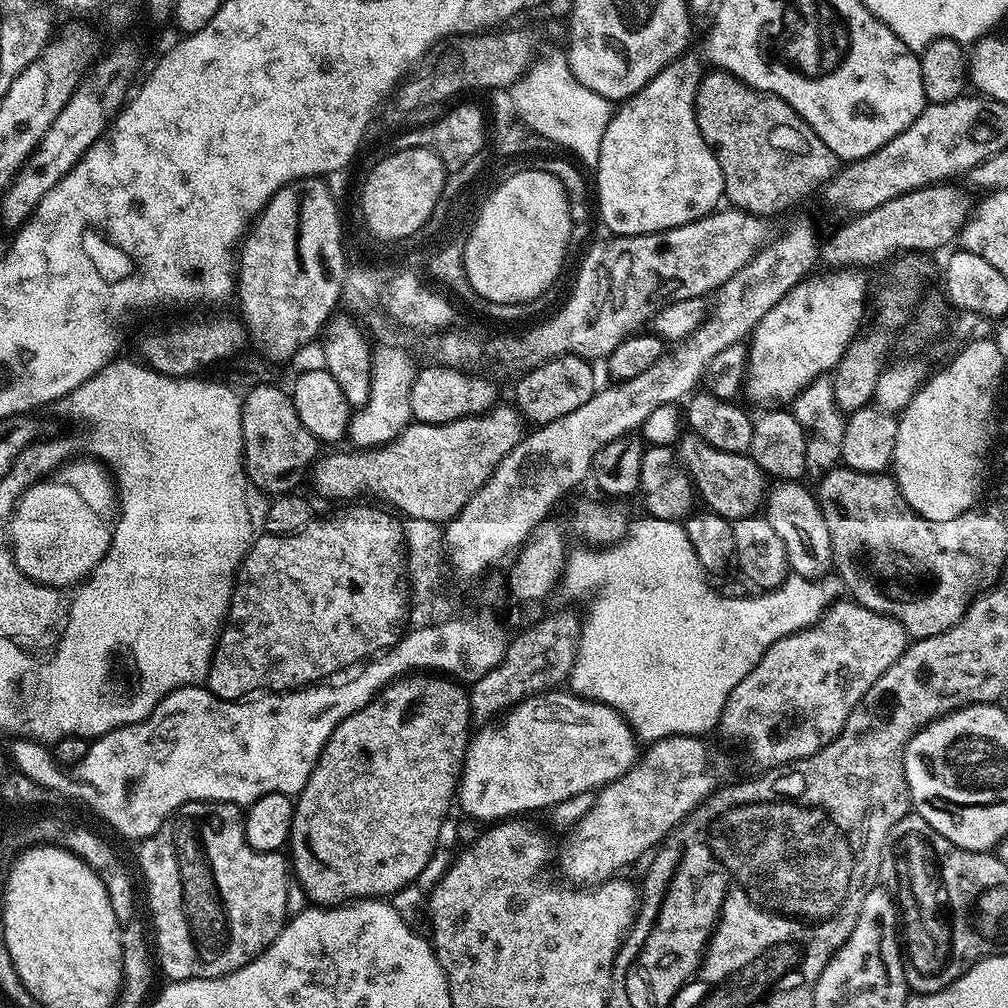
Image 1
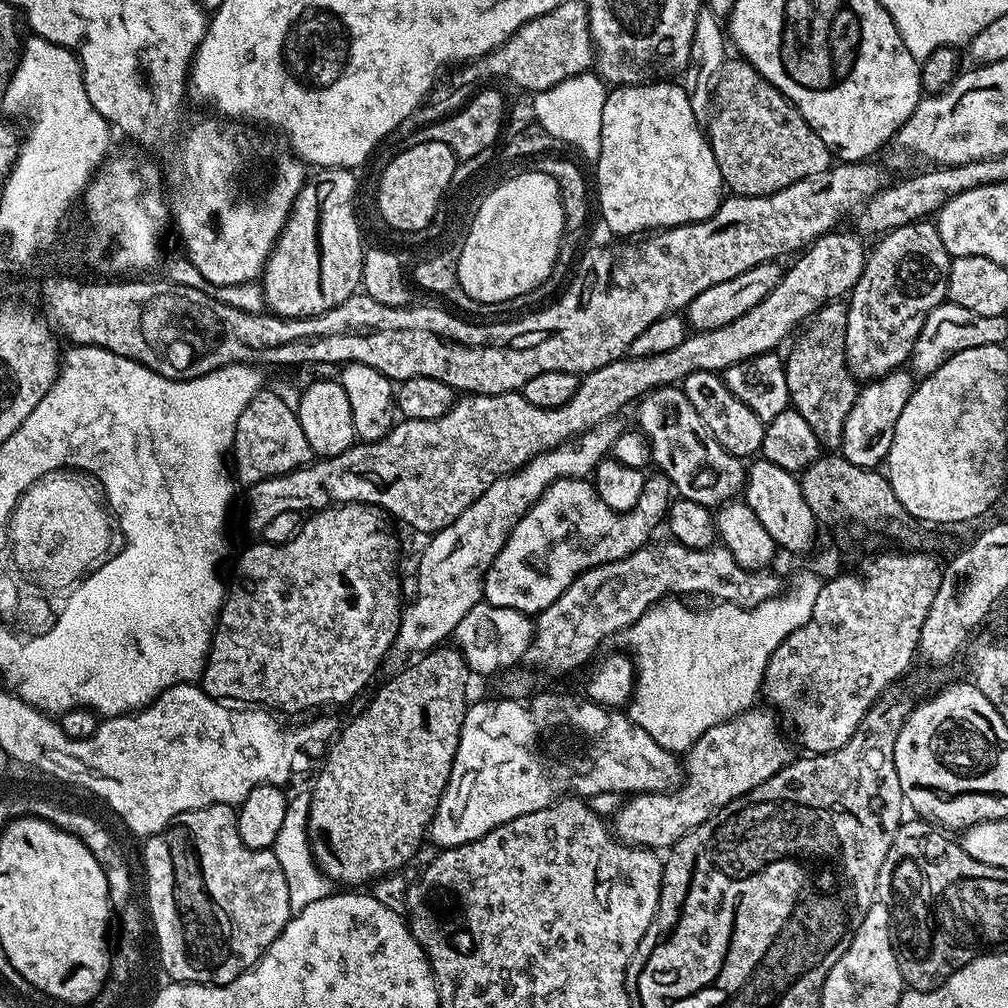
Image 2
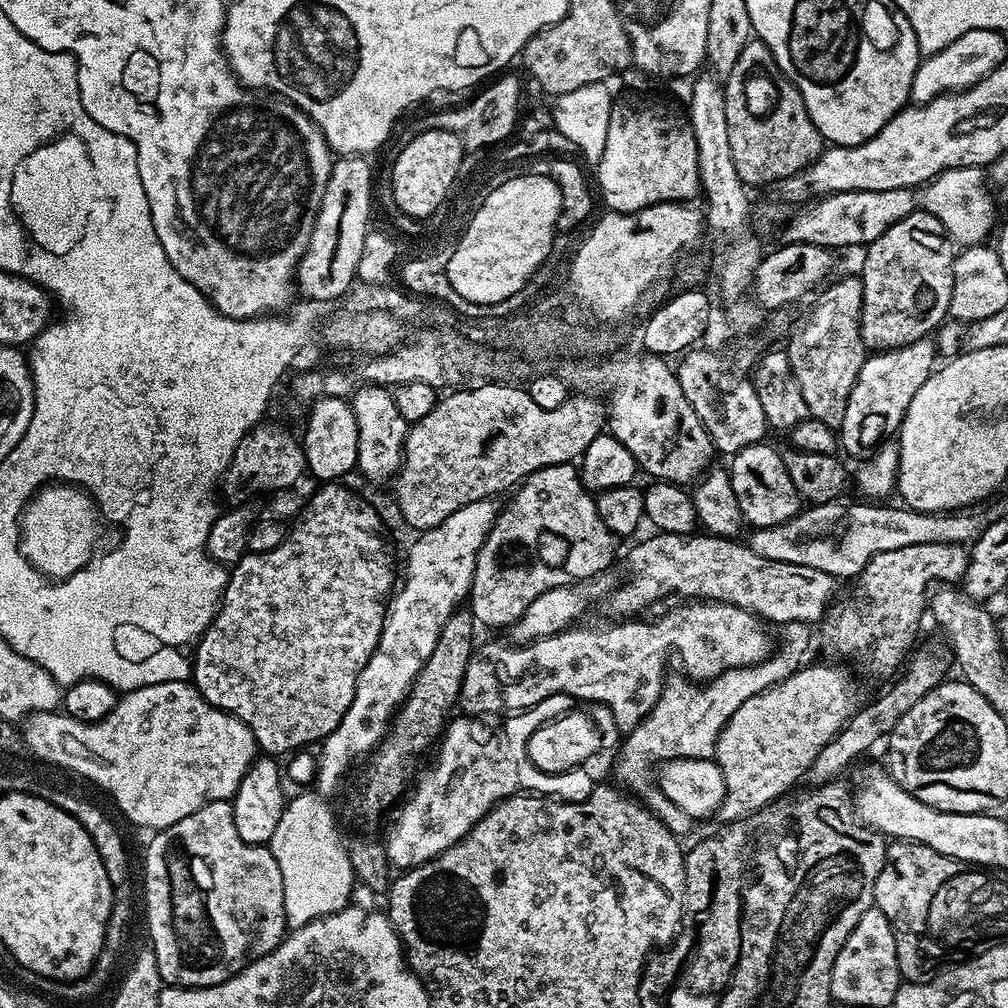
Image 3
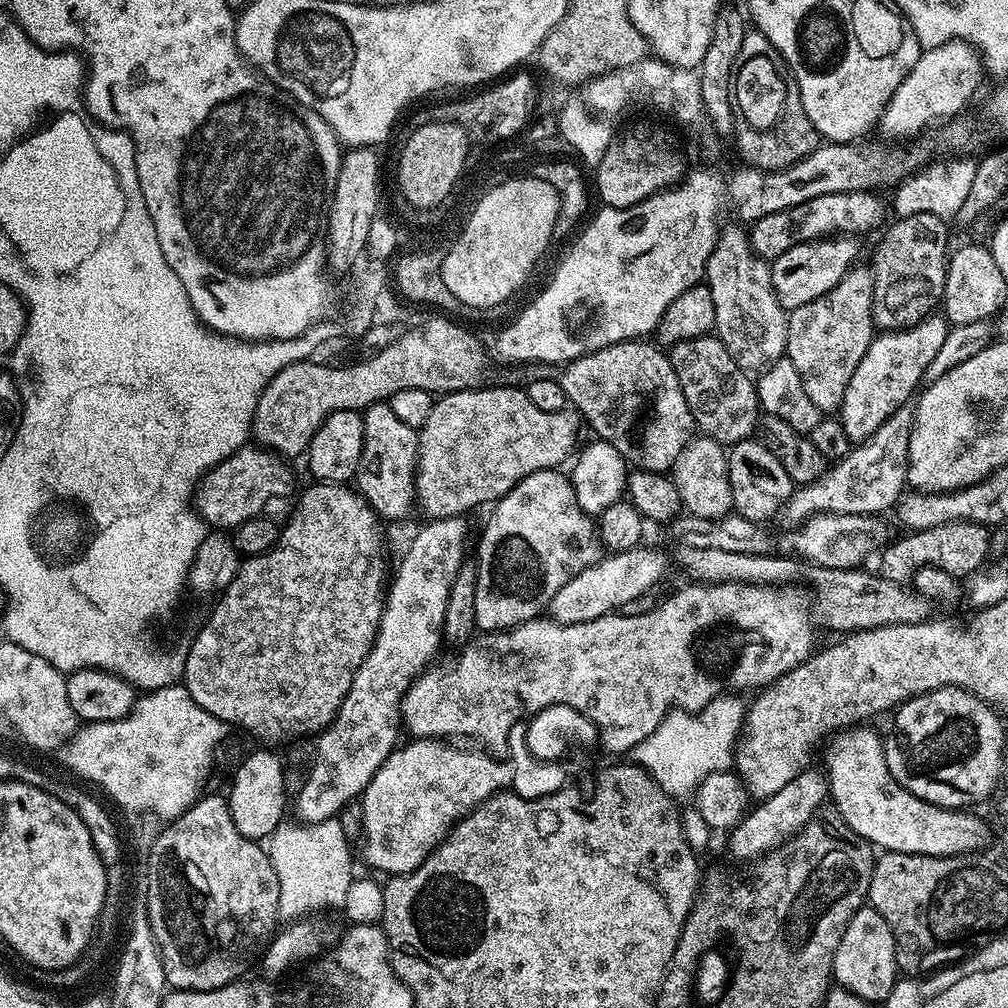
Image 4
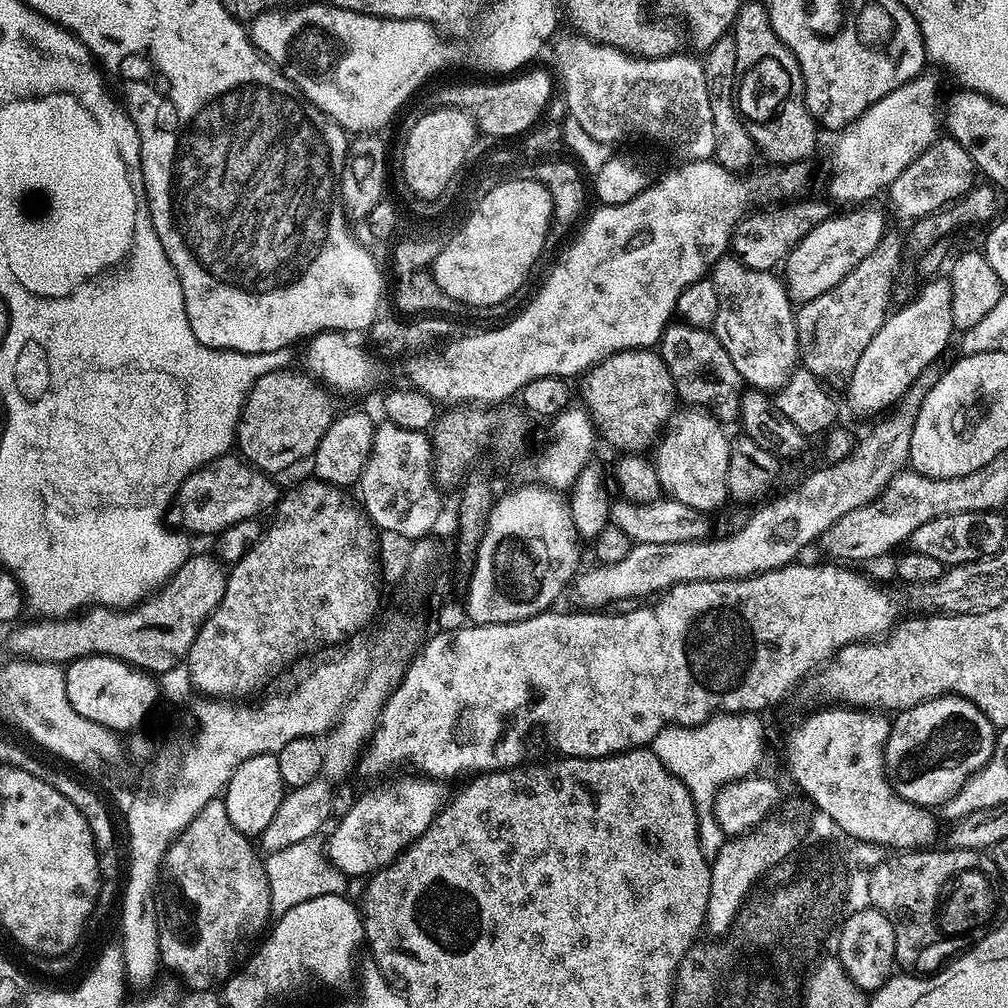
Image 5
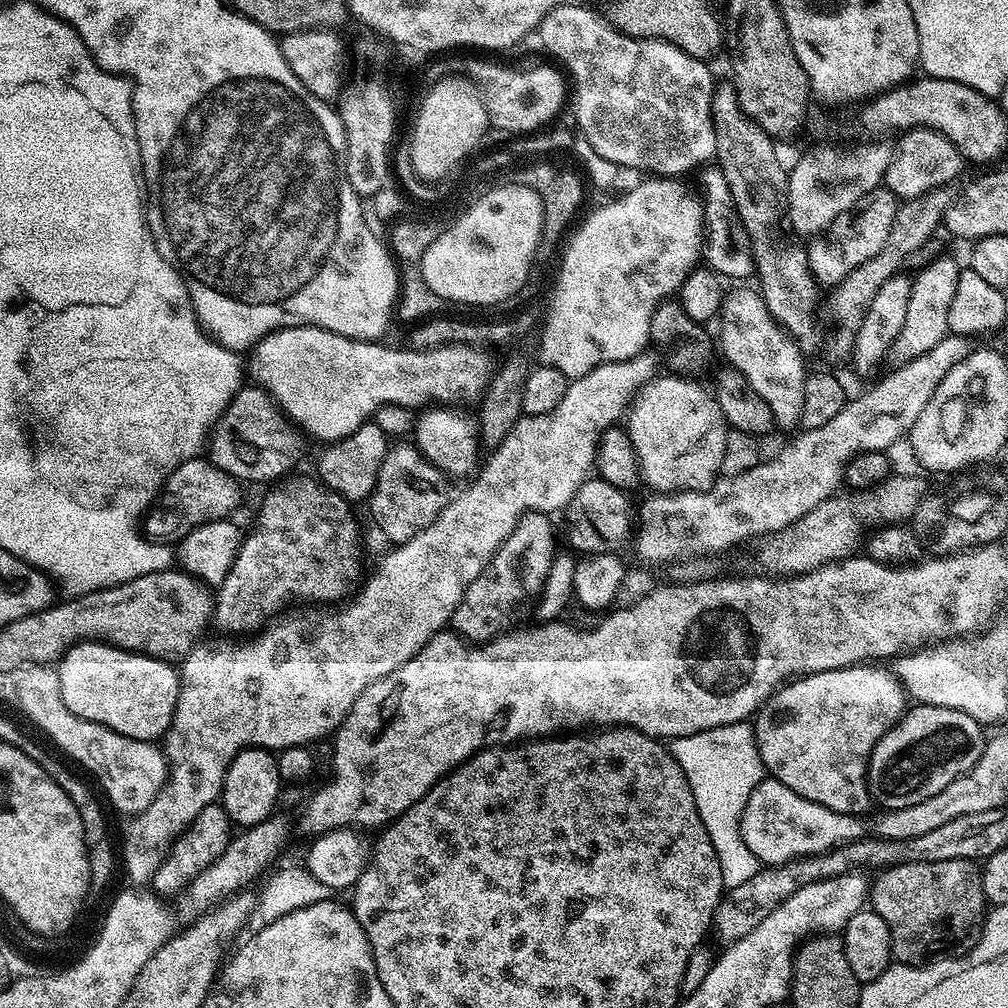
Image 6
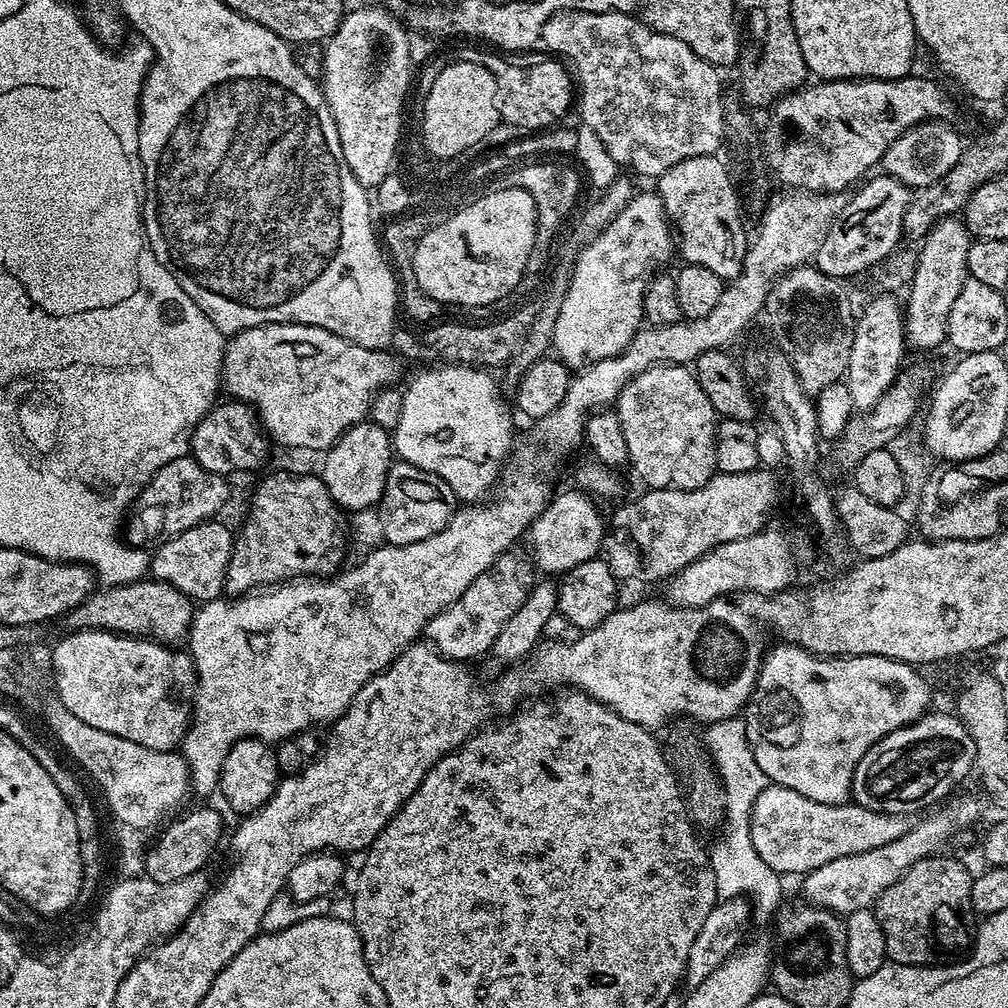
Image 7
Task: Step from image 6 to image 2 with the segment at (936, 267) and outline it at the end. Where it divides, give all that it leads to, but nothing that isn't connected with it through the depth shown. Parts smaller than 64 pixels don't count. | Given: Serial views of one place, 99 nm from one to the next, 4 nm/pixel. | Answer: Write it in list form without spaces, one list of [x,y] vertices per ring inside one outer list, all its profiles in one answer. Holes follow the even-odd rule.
[[[897,370],[881,380],[869,380],[856,393],[856,401],[844,423],[839,451],[854,466],[879,469],[888,459],[890,442],[894,442],[894,426],[902,415],[902,406],[912,396],[914,376],[911,371]]]

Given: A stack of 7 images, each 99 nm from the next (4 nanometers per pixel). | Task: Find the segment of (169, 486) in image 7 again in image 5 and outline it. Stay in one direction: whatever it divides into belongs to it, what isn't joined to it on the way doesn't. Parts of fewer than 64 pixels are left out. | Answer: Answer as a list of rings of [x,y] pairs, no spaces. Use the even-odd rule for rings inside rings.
[[[239,455],[219,456],[212,463],[194,470],[194,474],[190,474],[186,482],[182,482],[176,492],[174,510],[167,513],[167,527],[193,537],[212,538],[222,530],[234,526],[234,522],[255,520],[261,515],[259,512],[267,513],[275,509],[276,501],[282,495],[282,488],[272,480],[275,479],[269,473],[259,472]]]

